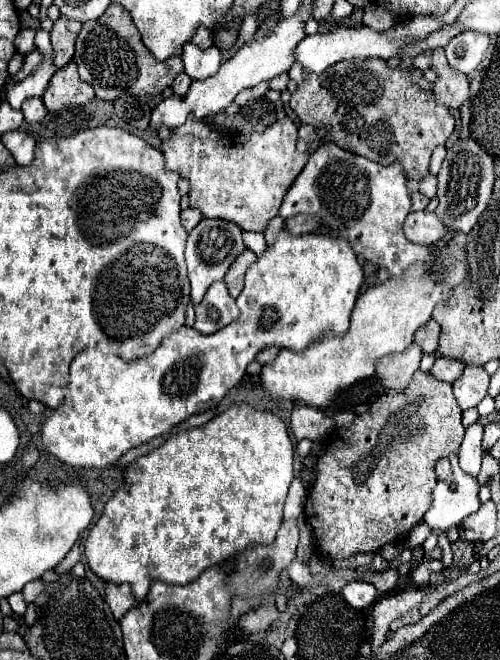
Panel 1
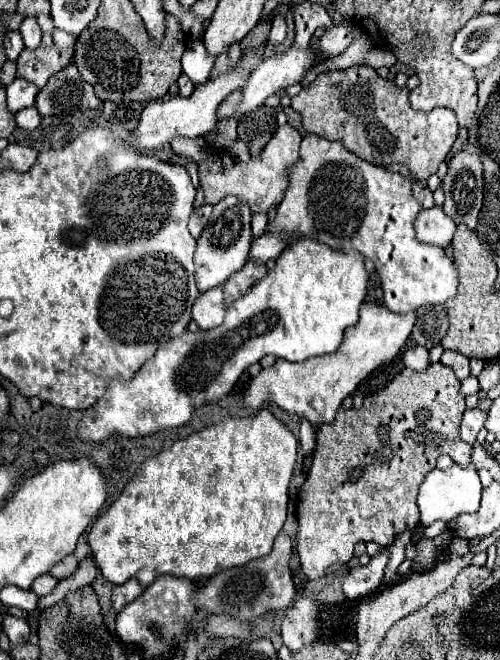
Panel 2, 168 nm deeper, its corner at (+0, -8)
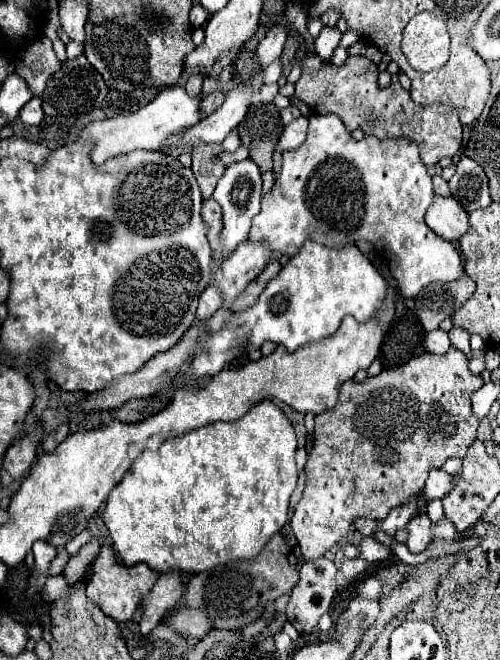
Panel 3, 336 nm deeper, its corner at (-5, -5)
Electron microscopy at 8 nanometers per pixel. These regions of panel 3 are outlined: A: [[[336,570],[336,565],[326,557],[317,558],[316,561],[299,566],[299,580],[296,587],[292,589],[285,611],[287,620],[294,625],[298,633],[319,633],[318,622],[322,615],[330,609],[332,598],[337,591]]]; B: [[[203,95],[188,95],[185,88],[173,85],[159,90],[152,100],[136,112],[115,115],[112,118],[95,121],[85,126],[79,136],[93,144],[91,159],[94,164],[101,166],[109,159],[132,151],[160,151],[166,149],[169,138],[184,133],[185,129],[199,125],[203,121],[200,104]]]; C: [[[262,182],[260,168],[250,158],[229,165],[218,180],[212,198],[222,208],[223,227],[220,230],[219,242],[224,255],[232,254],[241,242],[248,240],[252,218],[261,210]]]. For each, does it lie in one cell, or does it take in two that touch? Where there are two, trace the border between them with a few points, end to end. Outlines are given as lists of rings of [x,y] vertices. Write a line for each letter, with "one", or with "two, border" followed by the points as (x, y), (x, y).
A: one
B: one
C: one

